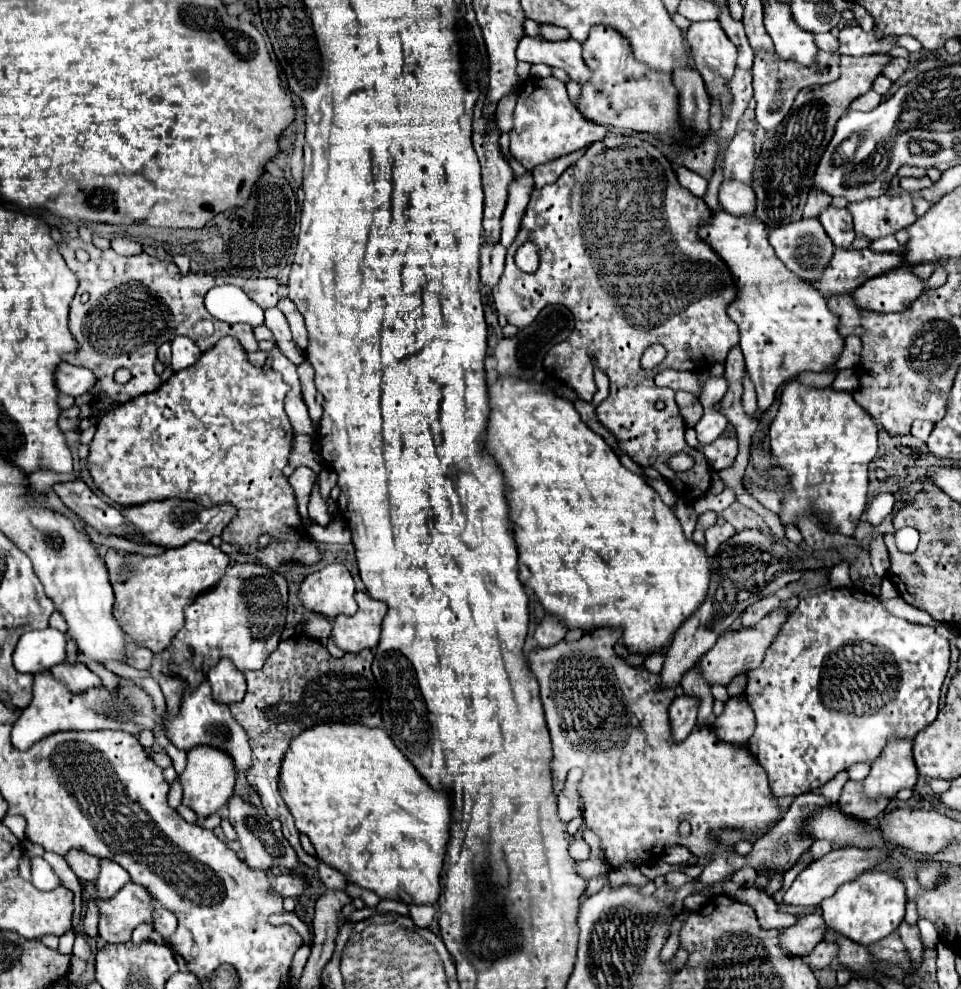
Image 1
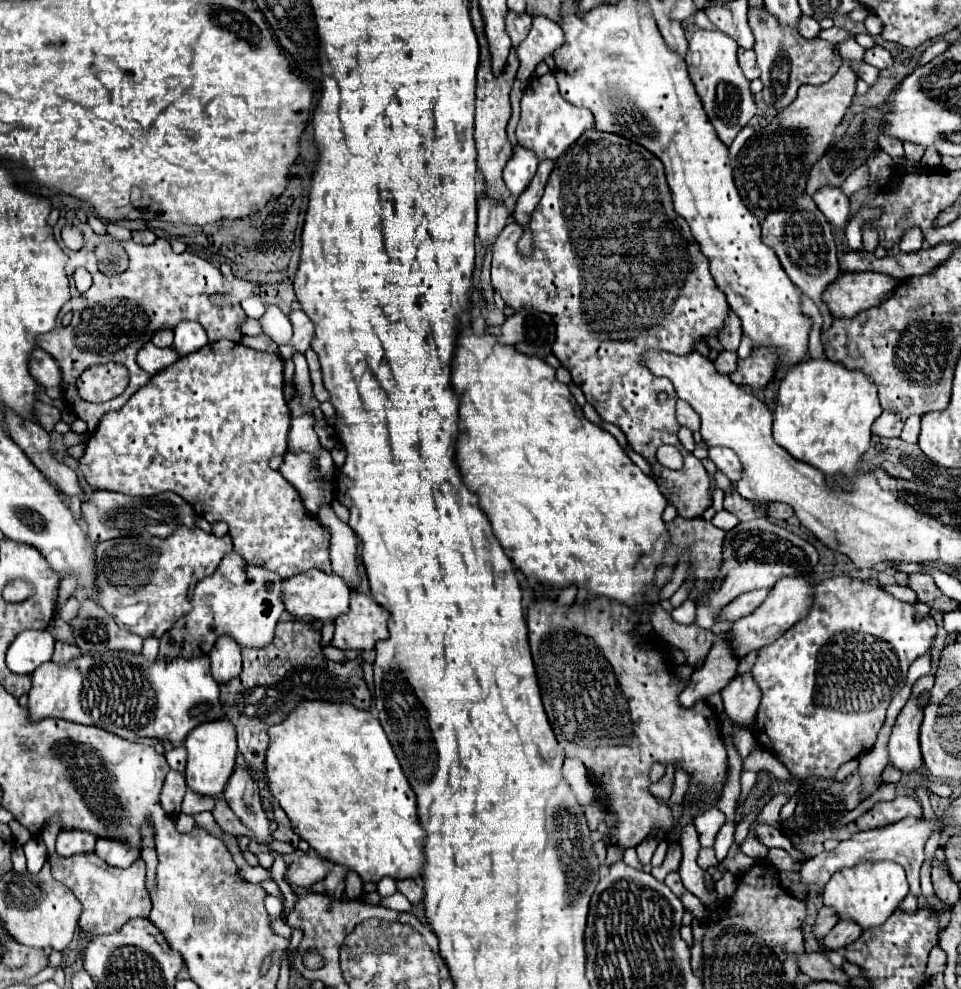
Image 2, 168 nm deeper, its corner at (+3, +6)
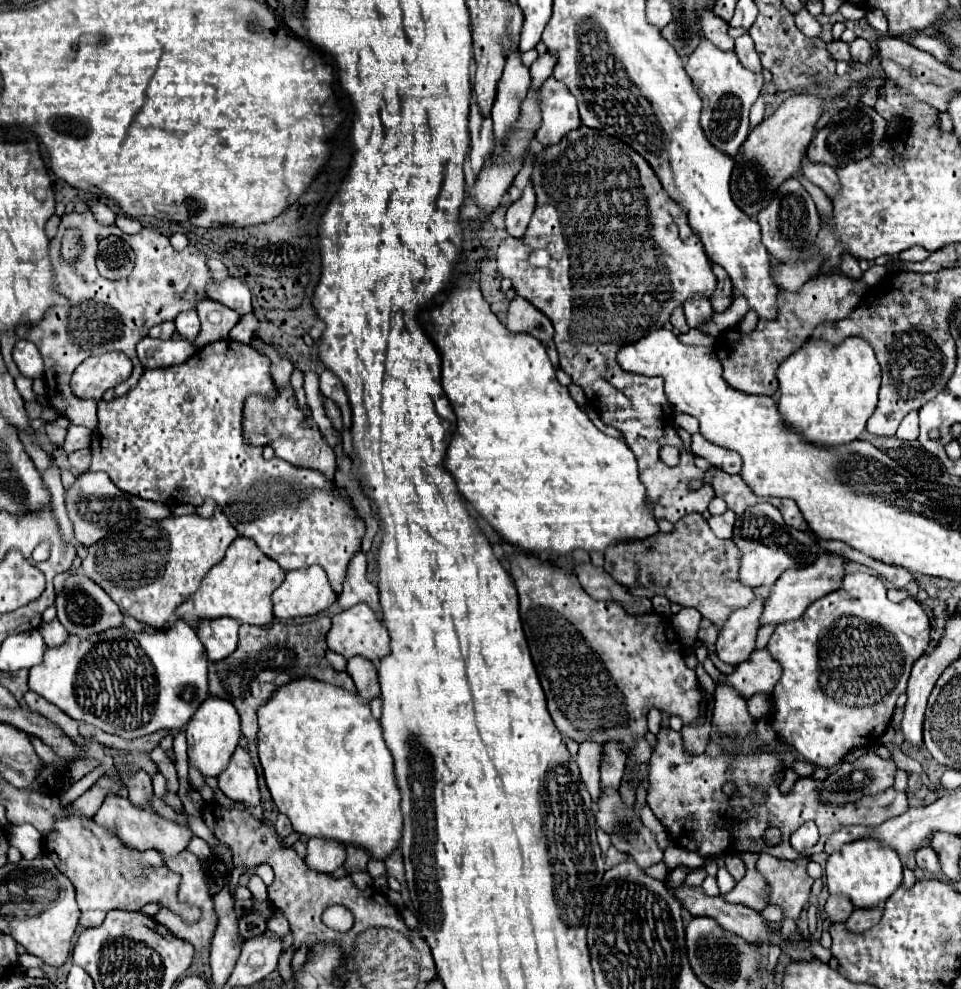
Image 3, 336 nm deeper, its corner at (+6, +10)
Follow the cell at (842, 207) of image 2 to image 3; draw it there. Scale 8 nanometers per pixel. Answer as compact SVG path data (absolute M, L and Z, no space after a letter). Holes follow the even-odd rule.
M807 158L803 160L803 168L801 172L805 174L807 180L811 180L815 186L819 186L827 198L835 198L841 190L841 184L839 184L839 178L837 178L837 172L831 168L831 166L813 166L813 162L809 162Z

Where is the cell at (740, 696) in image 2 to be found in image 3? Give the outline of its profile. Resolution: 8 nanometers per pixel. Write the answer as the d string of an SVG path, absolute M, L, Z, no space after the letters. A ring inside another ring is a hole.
M755 650L731 674L719 672L711 660L705 660L703 666L715 682L733 688L745 700L749 700L753 694L769 694L781 678L781 666L777 666L767 650Z

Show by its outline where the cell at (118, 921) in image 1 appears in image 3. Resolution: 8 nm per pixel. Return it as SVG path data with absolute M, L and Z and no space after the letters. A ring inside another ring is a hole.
M73 814L73 818L61 818L57 830L45 838L45 846L47 854L53 856L57 870L75 886L77 904L81 908L79 926L83 928L101 924L111 910L140 911L151 902L165 904L187 924L193 924L201 917L201 910L196 906L187 907L177 902L180 876L163 866L157 850L131 850L123 846L115 834L109 834L109 830L97 826L93 820L85 822L85 818L77 818L77 814Z

